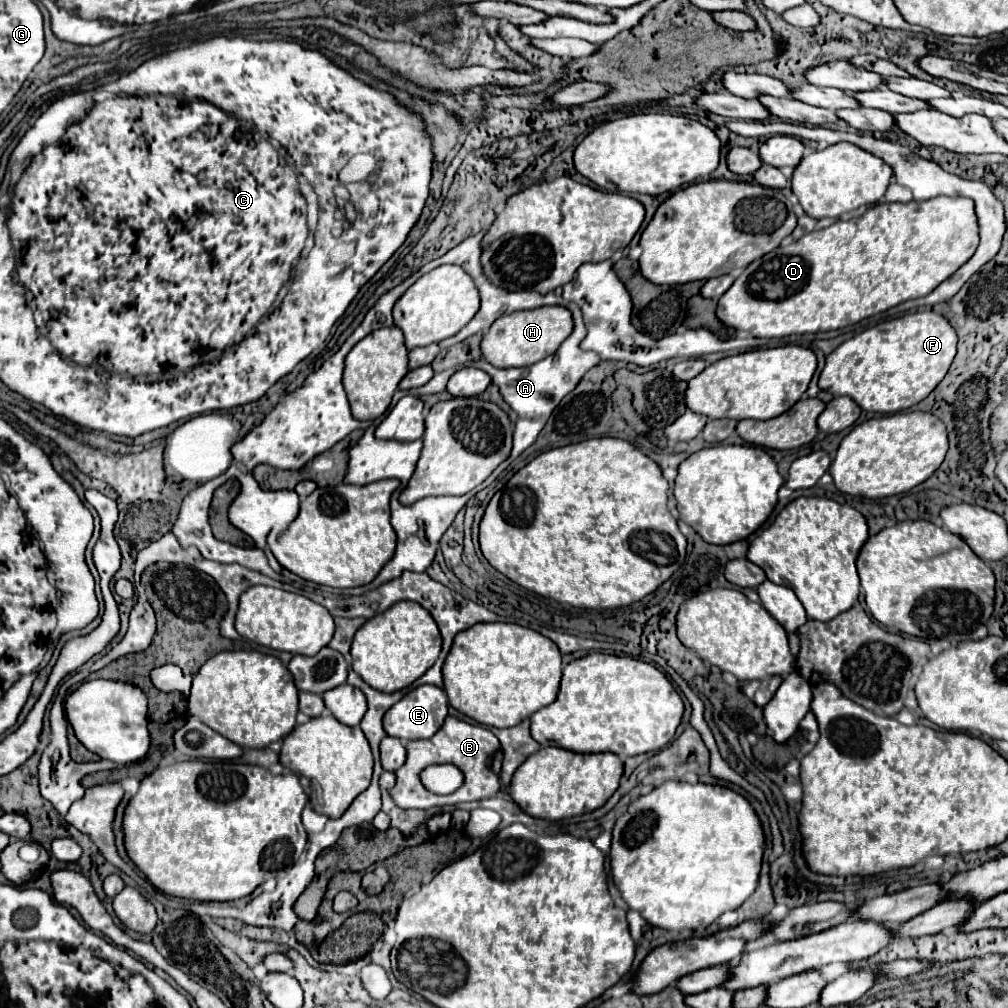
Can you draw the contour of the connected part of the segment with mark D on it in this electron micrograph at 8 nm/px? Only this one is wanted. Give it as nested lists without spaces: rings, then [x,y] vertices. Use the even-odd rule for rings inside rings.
[[[938,196],[924,202],[876,204],[858,218],[838,220],[828,228],[804,234],[800,240],[780,246],[748,264],[734,284],[718,298],[716,316],[722,324],[746,330],[756,338],[838,330],[900,302],[930,294],[974,254],[976,246],[978,222],[970,198]]]

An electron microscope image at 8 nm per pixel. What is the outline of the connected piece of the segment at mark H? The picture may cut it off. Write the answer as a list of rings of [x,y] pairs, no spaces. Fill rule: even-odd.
[[[542,306],[534,310],[520,310],[506,314],[490,326],[480,342],[482,356],[496,368],[514,368],[514,366],[532,366],[538,360],[544,360],[548,354],[554,354],[556,348],[572,332],[572,314],[564,306]]]

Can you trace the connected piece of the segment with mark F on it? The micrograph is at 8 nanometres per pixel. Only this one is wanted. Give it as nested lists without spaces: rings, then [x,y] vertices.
[[[914,312],[868,328],[826,356],[818,386],[834,396],[850,396],[862,410],[894,414],[924,400],[946,376],[956,356],[956,332],[936,312]]]

